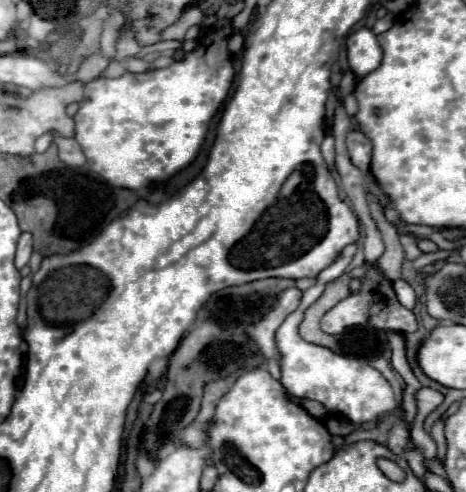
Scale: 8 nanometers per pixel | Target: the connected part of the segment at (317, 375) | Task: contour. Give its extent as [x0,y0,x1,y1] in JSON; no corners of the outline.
[277,244,397,424]

